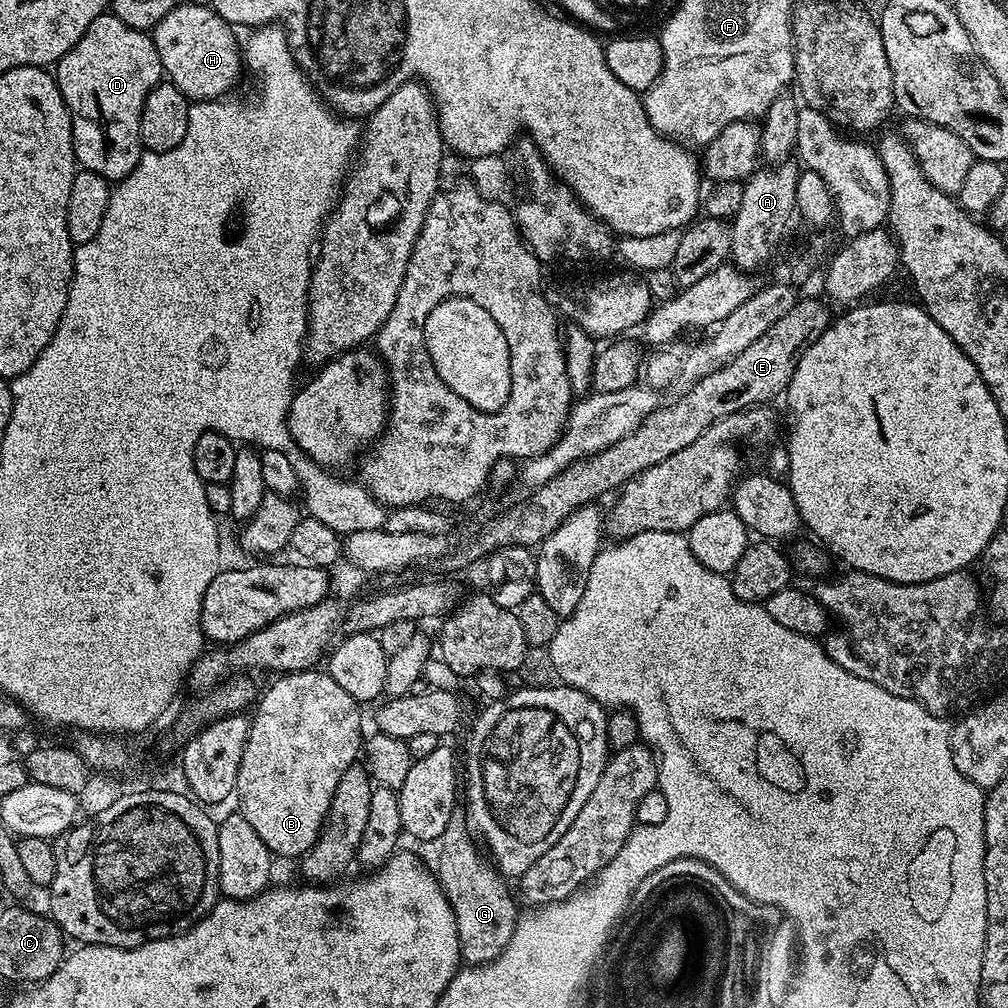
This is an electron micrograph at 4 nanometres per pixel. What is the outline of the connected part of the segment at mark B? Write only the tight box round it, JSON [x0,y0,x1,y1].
[234,671,361,858]

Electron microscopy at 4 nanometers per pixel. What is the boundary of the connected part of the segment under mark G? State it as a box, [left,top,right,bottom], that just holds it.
[435,847,518,966]

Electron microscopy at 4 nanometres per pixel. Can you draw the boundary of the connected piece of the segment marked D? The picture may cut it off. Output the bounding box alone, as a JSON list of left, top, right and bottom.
[54,14,164,182]

